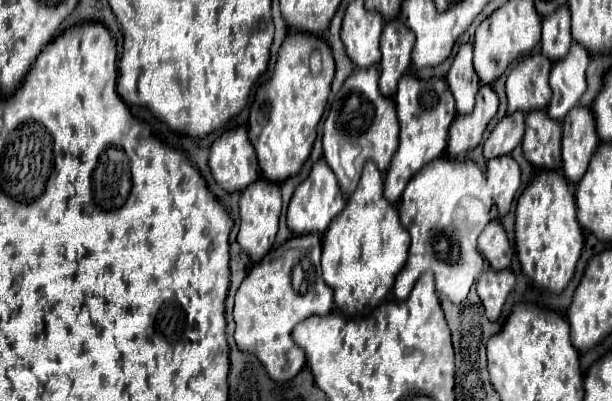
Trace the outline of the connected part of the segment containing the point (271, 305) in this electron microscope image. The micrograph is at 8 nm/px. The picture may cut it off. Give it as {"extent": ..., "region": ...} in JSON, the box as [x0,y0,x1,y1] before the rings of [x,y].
{"extent":[235,236,333,382],"region":[[[293,236],[285,244],[273,248],[255,264],[235,294],[235,342],[241,350],[255,354],[265,366],[267,374],[285,382],[305,366],[305,352],[293,342],[291,330],[313,314],[329,314],[333,308],[331,288],[321,278],[321,238]]]}

